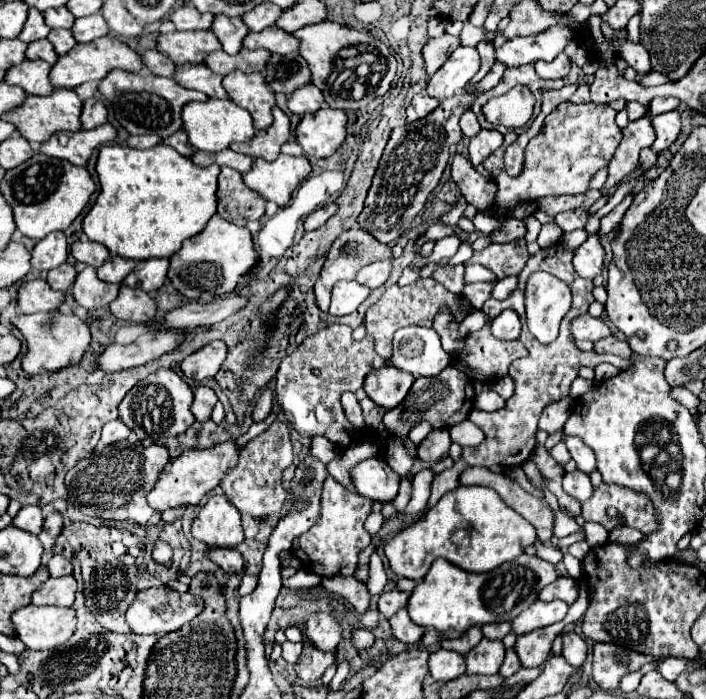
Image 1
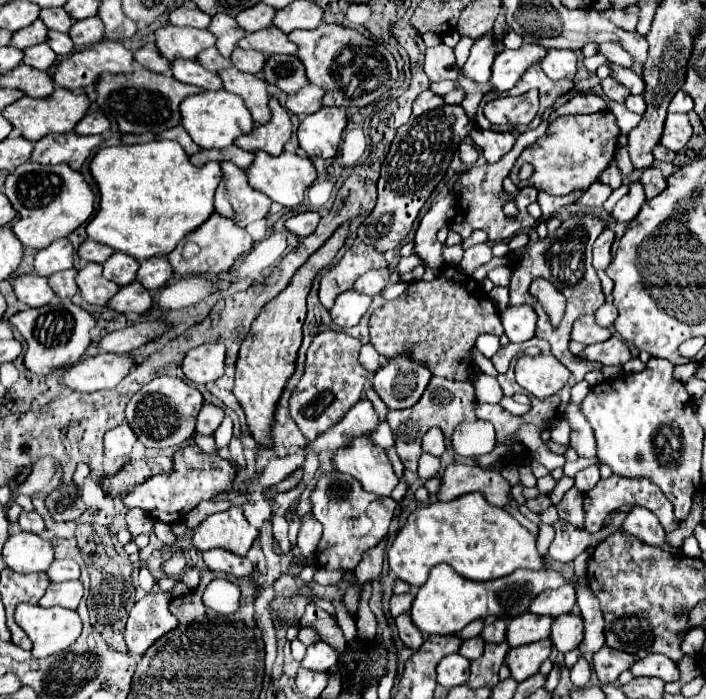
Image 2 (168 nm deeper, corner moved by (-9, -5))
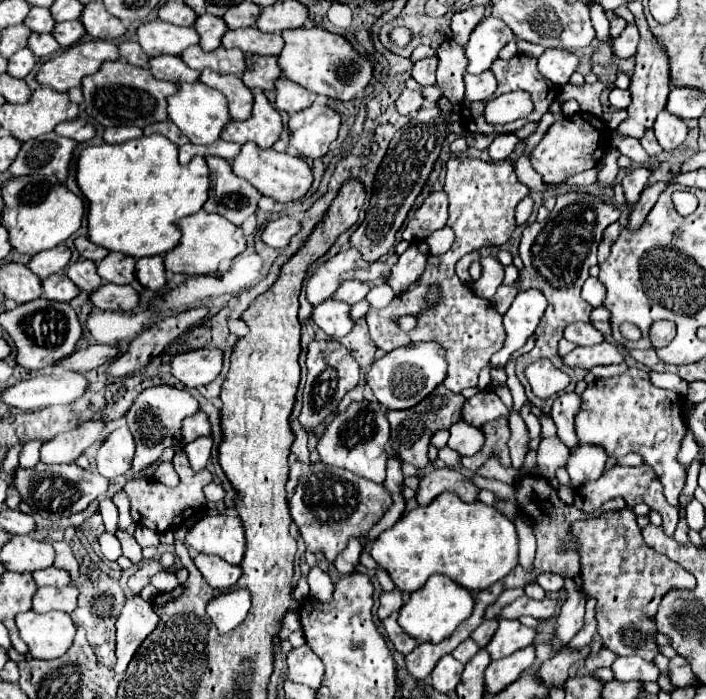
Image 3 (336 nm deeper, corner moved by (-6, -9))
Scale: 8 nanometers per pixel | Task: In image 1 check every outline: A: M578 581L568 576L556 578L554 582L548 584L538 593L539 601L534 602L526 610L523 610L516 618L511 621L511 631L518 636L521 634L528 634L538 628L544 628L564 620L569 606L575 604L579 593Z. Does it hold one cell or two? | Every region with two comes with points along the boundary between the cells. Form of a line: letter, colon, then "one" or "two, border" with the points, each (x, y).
A: two, border (539, 601), (557, 599), (562, 600), (568, 606)

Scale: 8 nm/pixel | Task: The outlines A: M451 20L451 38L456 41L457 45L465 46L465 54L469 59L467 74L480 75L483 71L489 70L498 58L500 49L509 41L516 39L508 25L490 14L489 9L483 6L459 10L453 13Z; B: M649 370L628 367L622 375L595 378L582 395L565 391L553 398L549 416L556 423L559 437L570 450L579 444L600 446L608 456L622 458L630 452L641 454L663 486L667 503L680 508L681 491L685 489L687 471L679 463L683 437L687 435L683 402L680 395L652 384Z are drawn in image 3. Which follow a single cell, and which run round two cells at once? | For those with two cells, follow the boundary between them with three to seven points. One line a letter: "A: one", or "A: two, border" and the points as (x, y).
A: two, border (488, 11), (469, 34), (465, 46)
B: two, border (581, 396), (579, 409), (574, 415), (574, 431), (579, 443)

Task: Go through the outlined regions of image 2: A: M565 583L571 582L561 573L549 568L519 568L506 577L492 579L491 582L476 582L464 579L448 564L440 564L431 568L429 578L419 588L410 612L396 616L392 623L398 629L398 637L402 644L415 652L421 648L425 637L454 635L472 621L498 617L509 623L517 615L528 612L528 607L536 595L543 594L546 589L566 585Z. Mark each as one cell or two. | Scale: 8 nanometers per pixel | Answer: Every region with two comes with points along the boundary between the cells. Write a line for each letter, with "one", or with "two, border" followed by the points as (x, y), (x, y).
A: two, border (410, 612), (412, 622), (425, 636)

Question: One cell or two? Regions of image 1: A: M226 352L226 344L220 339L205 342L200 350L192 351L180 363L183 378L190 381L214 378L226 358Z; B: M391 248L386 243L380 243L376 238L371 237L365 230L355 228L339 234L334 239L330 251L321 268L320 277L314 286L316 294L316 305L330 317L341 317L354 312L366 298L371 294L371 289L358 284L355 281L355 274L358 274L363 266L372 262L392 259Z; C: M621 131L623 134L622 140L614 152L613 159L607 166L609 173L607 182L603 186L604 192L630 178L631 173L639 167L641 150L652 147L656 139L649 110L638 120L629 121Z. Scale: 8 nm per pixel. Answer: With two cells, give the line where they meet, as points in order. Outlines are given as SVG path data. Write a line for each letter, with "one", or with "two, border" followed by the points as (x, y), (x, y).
A: one
B: two, border (354, 280), (341, 279), (332, 287), (327, 309), (328, 313)
C: one

